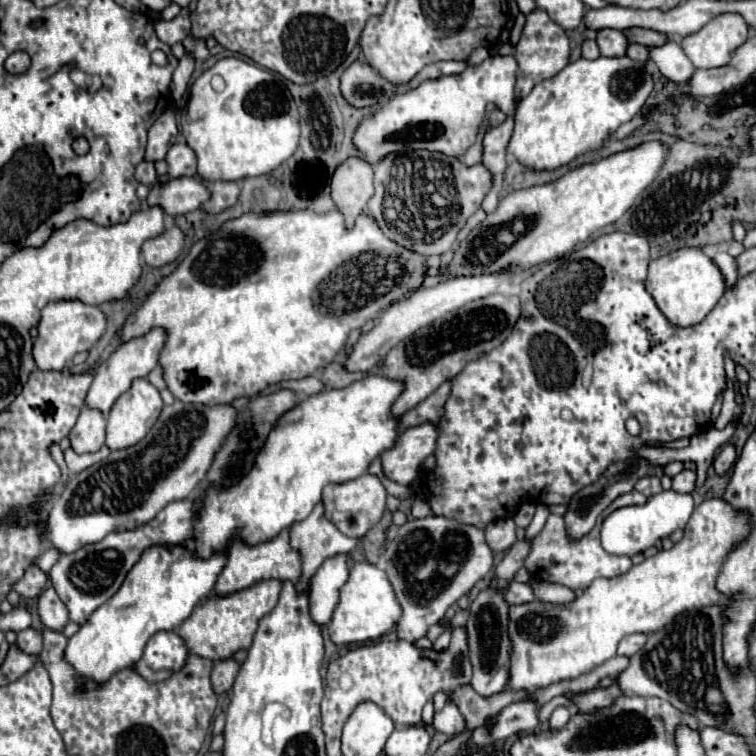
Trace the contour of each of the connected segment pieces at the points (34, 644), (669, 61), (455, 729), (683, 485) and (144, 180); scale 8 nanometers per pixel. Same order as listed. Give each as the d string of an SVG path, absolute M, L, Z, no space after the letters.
M26 628L26 630L18 632L16 646L18 646L22 652L38 654L38 652L40 652L40 648L42 648L42 638L40 638L38 630L34 630L34 628Z
M674 40L660 48L650 48L650 58L656 62L662 76L672 80L674 84L688 84L694 72L692 62L686 58L682 48Z
M446 704L442 712L434 714L434 728L446 736L456 736L466 732L466 720L456 704Z
M682 470L678 476L672 478L672 490L680 494L690 494L694 490L694 484L696 484L696 472L692 470Z
M140 162L138 168L136 168L136 180L144 186L152 186L158 180L154 164L152 162Z

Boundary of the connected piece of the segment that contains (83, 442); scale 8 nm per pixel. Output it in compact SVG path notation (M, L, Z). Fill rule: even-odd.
M82 408L80 418L68 436L72 450L78 454L98 452L104 446L104 428L106 428L106 418L102 416L102 412L92 408Z

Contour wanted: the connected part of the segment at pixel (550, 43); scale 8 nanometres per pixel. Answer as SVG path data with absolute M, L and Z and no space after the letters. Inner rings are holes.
M534 8L528 16L526 16L526 24L520 36L520 42L516 46L514 58L518 62L518 72L516 72L516 88L514 88L514 100L522 100L534 84L552 78L556 72L560 72L568 62L570 62L570 40L566 36L566 32L550 20L550 16L540 10Z

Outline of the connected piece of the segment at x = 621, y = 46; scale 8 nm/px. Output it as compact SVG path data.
M600 30L596 36L598 48L602 56L626 56L628 50L628 38L622 30Z

